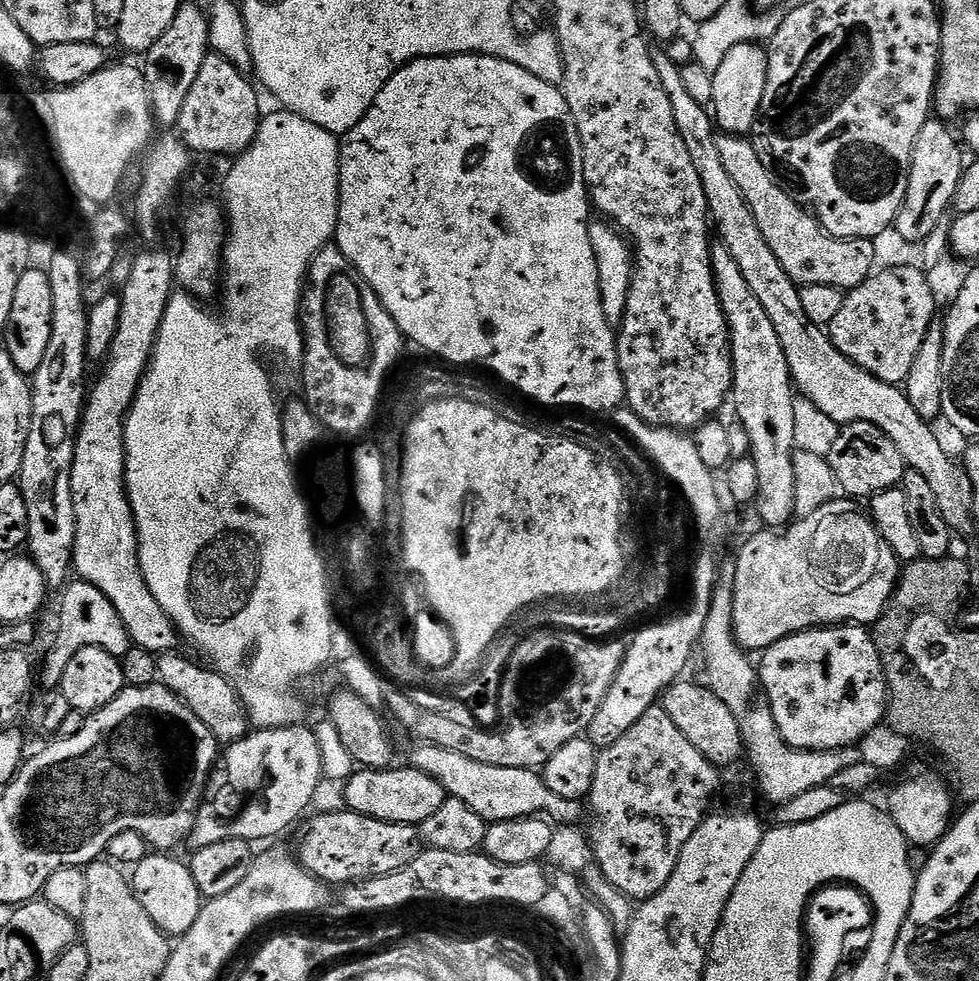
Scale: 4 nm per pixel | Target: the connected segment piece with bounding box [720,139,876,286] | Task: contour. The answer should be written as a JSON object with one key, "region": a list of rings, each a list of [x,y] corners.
{"region":[[[725,139],[720,152],[724,156],[726,170],[730,170],[730,178],[734,178],[738,190],[742,190],[758,222],[758,230],[762,230],[762,238],[766,238],[770,250],[774,250],[774,258],[782,262],[786,274],[790,274],[797,285],[835,282],[840,286],[855,286],[870,275],[876,260],[871,239],[864,236],[835,236],[827,232],[807,207],[804,209],[786,189],[780,188],[771,170],[764,165],[765,157],[756,153],[750,141]]]}

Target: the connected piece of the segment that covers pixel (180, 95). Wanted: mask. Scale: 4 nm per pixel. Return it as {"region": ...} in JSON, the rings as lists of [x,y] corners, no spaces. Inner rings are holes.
{"region":[[[181,3],[180,9],[174,14],[174,20],[170,22],[166,31],[150,46],[148,52],[143,53],[142,71],[145,78],[145,85],[148,88],[149,102],[152,104],[152,114],[155,123],[175,125],[182,114],[182,102],[186,100],[186,94],[190,92],[190,86],[194,84],[194,78],[198,76],[198,70],[202,68],[202,62],[210,54],[208,41],[208,18],[201,11],[199,3]]]}

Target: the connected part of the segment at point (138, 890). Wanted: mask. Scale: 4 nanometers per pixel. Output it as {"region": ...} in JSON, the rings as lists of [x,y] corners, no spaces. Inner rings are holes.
{"region":[[[148,854],[143,860],[136,861],[131,869],[130,883],[138,902],[142,902],[146,912],[169,937],[183,936],[198,918],[202,897],[192,877],[192,871],[183,859],[180,861],[172,856]]]}

